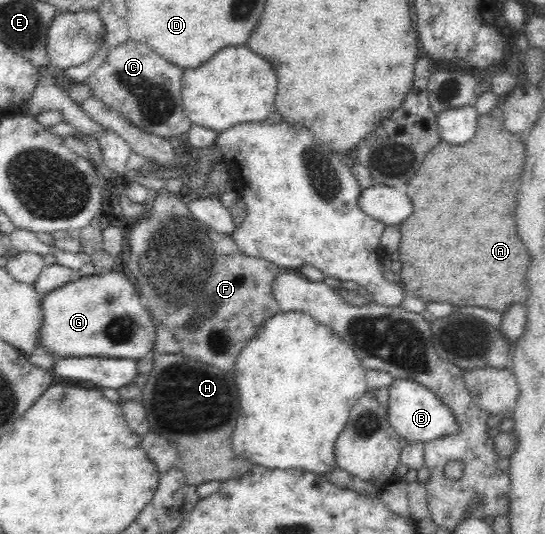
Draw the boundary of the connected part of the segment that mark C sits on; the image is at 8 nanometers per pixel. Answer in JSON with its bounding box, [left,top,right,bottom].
[86,39,192,141]

